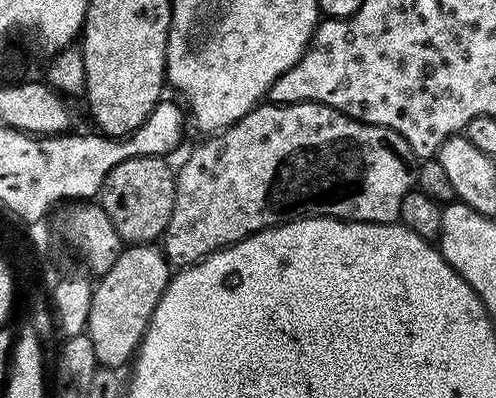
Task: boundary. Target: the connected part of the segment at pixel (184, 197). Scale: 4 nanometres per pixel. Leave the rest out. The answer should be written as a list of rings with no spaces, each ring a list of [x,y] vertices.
[[[301,101],[299,105],[274,105],[261,103],[251,109],[242,119],[238,119],[229,129],[222,129],[213,133],[181,163],[180,169],[175,170],[176,198],[174,211],[170,215],[170,223],[164,229],[162,248],[168,264],[172,267],[187,267],[217,253],[219,249],[227,249],[230,245],[237,245],[244,238],[254,233],[261,233],[274,225],[284,225],[288,221],[299,221],[301,217],[334,217],[338,221],[365,221],[371,225],[391,225],[399,222],[402,211],[402,201],[408,192],[414,189],[416,181],[416,165],[418,159],[410,151],[410,143],[398,135],[398,131],[390,131],[386,127],[367,125],[361,121],[353,121],[342,113],[337,113],[327,105],[319,105],[313,101]]]

